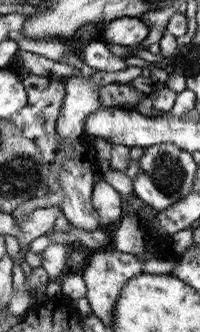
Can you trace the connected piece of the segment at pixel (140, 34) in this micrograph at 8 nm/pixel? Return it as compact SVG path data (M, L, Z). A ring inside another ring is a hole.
M129 17L107 22L103 32L111 44L119 44L119 46L135 46L148 37L148 29L143 22Z

